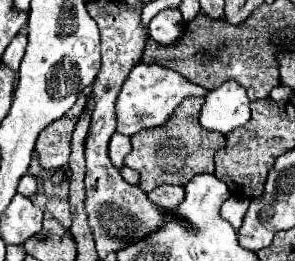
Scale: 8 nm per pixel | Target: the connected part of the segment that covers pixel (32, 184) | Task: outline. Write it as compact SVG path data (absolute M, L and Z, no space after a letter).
M22 176L20 184L18 184L18 194L30 198L36 192L36 188L38 188L36 184L38 184L38 180L34 176Z

